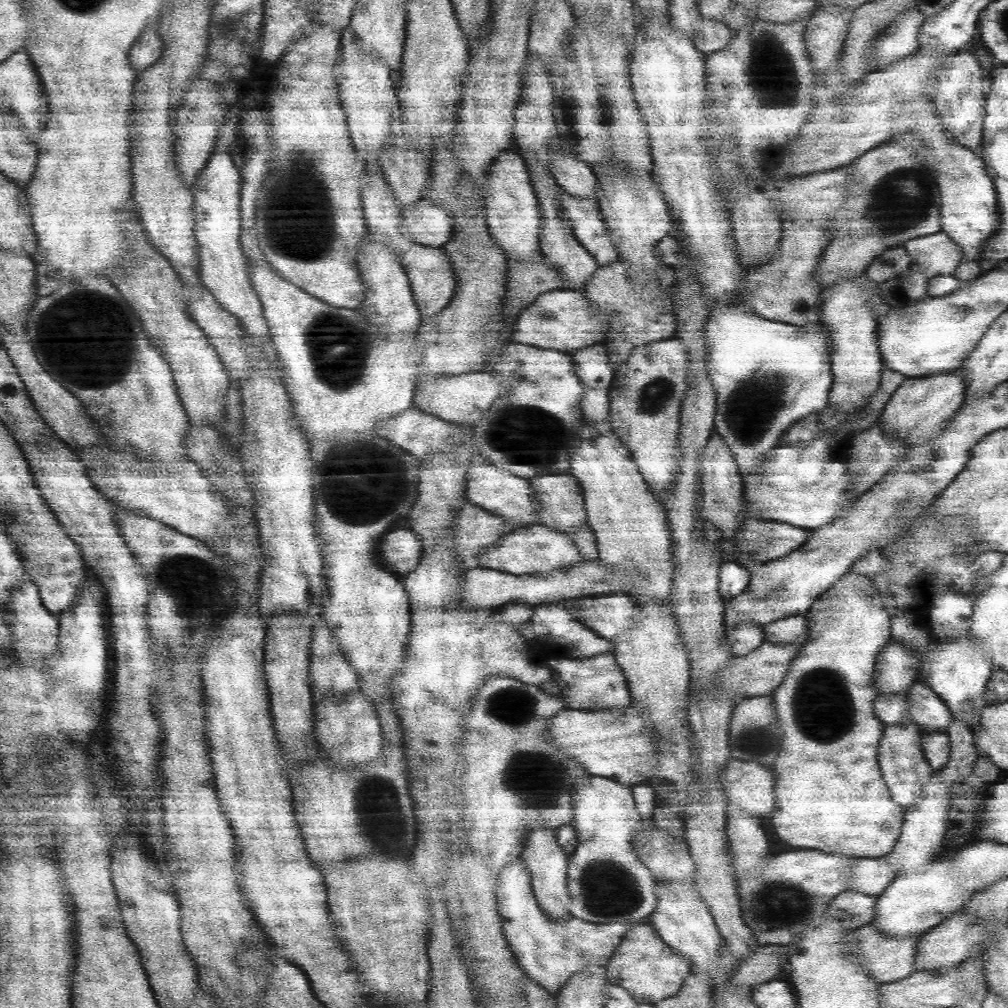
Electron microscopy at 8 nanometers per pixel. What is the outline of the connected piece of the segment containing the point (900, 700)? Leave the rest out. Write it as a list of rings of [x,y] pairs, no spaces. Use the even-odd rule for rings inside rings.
[[[906,692],[900,694],[881,694],[875,698],[875,716],[887,725],[912,723]]]

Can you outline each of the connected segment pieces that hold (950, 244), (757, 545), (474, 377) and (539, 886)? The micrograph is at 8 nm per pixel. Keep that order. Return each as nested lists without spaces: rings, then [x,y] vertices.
[[[944,231],[910,239],[904,246],[912,260],[911,270],[924,274],[928,279],[938,275],[952,275],[963,258],[960,245]]]
[[[750,520],[742,526],[742,532],[738,534],[736,542],[738,548],[744,548],[746,552],[750,552],[750,556],[764,556],[754,558],[755,561],[767,562],[786,556],[790,550],[801,547],[808,536],[810,532],[796,526]]]
[[[473,372],[457,375],[429,376],[418,382],[413,404],[425,413],[433,414],[445,421],[454,423],[472,423],[478,420],[478,414],[488,410],[503,393],[503,386],[493,373]]]
[[[534,825],[531,834],[528,836],[528,842],[522,852],[522,860],[528,865],[530,876],[532,877],[531,887],[534,888],[534,894],[538,898],[540,908],[550,918],[568,918],[568,904],[571,901],[567,889],[567,860],[568,856],[562,852],[562,847],[558,844],[555,829],[542,828]]]

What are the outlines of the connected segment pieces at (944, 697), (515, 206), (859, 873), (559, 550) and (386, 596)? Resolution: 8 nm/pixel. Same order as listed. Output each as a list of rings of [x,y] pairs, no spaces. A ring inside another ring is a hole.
[[[968,637],[939,641],[935,647],[924,652],[928,654],[929,675],[927,676],[930,688],[948,706],[953,719],[967,723],[971,728],[982,718],[981,712],[988,704],[984,698],[988,682],[994,673],[991,660]],[[970,700],[962,706],[962,702]]]
[[[500,152],[490,166],[486,180],[486,214],[490,234],[506,250],[508,258],[518,260],[520,256],[534,254],[538,250],[538,232],[540,232],[540,210],[534,196],[530,176],[522,158],[514,152]]]
[[[872,857],[866,858],[860,860],[858,866],[848,869],[847,890],[876,896],[884,892],[893,878],[894,872],[890,864],[884,860],[876,862]]]
[[[542,524],[521,527],[504,536],[504,540],[496,544],[488,544],[480,554],[476,554],[476,562],[482,567],[488,567],[505,573],[515,575],[534,574],[534,572],[548,572],[551,570],[562,570],[570,568],[570,564],[580,562],[582,556],[586,560],[598,558],[598,545],[594,531],[588,524],[582,526],[571,526],[567,532],[557,531]]]
[[[366,434],[366,436],[350,436],[346,440],[352,440],[352,444],[342,444],[344,440],[340,438],[326,438],[323,439],[308,439],[309,446],[311,446],[309,452],[313,464],[313,468],[308,468],[313,473],[314,483],[314,532],[316,532],[316,538],[318,538],[318,546],[322,550],[322,586],[324,586],[324,600],[322,600],[322,616],[326,618],[326,622],[330,622],[330,626],[335,629],[339,629],[338,634],[340,640],[339,644],[342,650],[345,651],[345,656],[350,658],[350,664],[354,666],[360,680],[361,692],[367,698],[370,698],[371,703],[374,705],[376,712],[380,715],[381,726],[390,724],[392,721],[396,721],[398,716],[395,713],[393,705],[393,694],[388,688],[389,681],[396,674],[395,667],[400,664],[403,659],[405,646],[407,645],[407,634],[410,630],[411,623],[411,610],[408,593],[406,592],[406,585],[404,577],[400,574],[390,570],[390,566],[383,562],[383,558],[378,558],[379,550],[378,546],[382,546],[382,538],[386,534],[390,534],[390,530],[394,530],[394,526],[398,526],[400,520],[404,520],[402,514],[410,514],[410,502],[414,502],[414,498],[418,492],[419,485],[419,468],[418,458],[414,458],[414,454],[406,454],[406,450],[398,450],[398,446],[394,446],[394,442],[386,442],[386,438],[374,438],[374,434]]]

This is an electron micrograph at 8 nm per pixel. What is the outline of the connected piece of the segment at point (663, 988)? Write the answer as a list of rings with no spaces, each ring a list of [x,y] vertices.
[[[637,924],[624,934],[606,967],[611,984],[624,987],[640,1004],[656,1004],[678,993],[692,964],[687,956],[668,946],[651,924]]]

